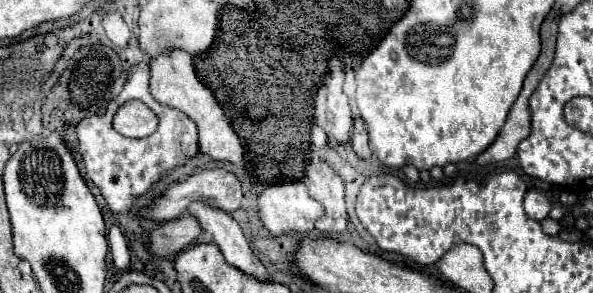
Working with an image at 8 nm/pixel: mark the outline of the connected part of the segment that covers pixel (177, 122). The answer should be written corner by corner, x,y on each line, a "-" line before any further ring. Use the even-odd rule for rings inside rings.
147,62
135,64
125,80
125,86
119,96
115,96
107,104
107,112
103,116
89,116
83,122
77,124
77,138
79,138
79,154
83,156
83,162
87,166
87,176
93,180
93,184
101,190
101,196
109,204
111,212
131,212
133,202
143,196
151,186
163,176
169,174
173,168
183,166
187,160
199,154
199,142
197,142
197,126
187,118
181,110
175,110
171,106
159,104
151,92
149,92
149,66
-
127,100
141,100
145,102
159,118
157,130
141,140
119,136
113,130
111,118
115,116
117,108

